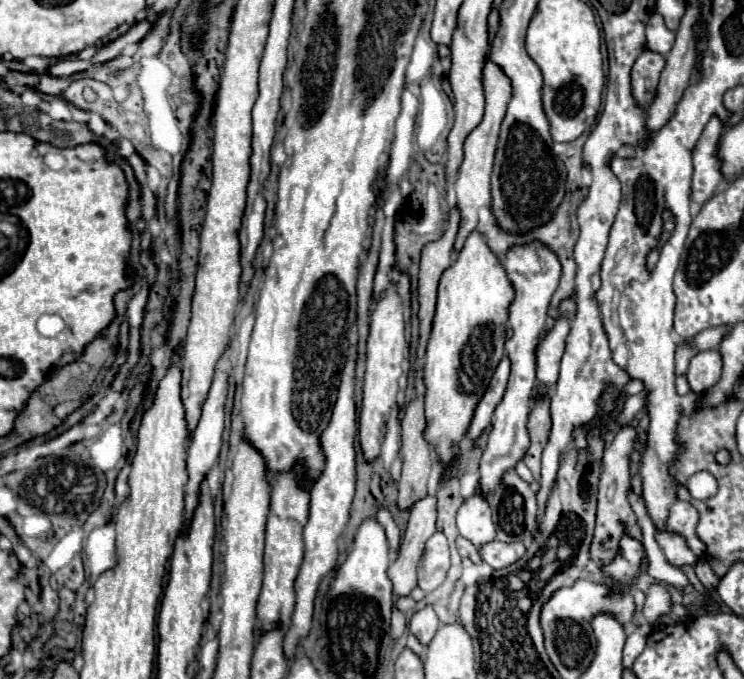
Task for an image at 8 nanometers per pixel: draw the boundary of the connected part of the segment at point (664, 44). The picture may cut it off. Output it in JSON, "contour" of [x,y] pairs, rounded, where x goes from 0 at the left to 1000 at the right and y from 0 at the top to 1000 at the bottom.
{"contour":[[[879,19],[868,37],[868,60],[871,60],[871,72],[882,75],[887,81],[898,81],[898,75],[906,66],[906,46],[901,46],[892,31],[890,22]]]}

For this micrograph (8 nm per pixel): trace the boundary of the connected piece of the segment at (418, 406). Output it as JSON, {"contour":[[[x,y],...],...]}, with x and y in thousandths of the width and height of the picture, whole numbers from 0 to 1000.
{"contour":[[[567,541],[559,546],[562,549],[562,564],[559,564],[559,588],[551,591],[551,596],[546,599],[546,614],[540,617],[540,703],[535,708],[535,744],[543,750],[551,750],[556,744],[556,738],[562,738],[565,732],[570,732],[573,714],[575,714],[575,700],[578,700],[578,688],[581,688],[581,670],[578,670],[578,652],[570,644],[573,635],[573,611],[570,611],[570,561],[567,561]]]}

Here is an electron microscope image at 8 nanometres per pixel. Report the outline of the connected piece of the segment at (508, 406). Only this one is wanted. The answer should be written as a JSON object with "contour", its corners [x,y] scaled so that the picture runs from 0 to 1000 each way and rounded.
{"contour":[[[715,355],[707,361],[685,361],[677,378],[677,396],[694,426],[694,437],[685,449],[685,470],[683,470],[691,493],[680,502],[680,523],[688,535],[688,546],[685,546],[685,561],[680,570],[677,588],[664,605],[656,658],[645,679],[645,720],[653,729],[659,729],[664,714],[669,714],[675,697],[688,691],[704,673],[712,655],[707,620],[715,599],[715,582],[718,582],[718,567],[720,567],[718,514],[731,487],[742,432],[747,429],[753,405],[755,405],[755,390],[753,390],[750,376],[728,355]]]}

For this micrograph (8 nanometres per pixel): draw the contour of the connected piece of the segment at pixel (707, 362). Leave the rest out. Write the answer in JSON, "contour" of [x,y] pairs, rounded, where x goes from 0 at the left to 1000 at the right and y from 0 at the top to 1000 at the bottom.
{"contour":[[[954,514],[954,517],[941,517],[938,523],[930,526],[922,557],[927,573],[935,582],[944,582],[965,564],[969,551],[970,529],[968,529],[968,520],[962,514]]]}

